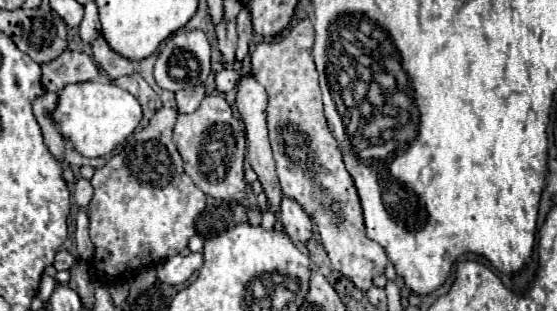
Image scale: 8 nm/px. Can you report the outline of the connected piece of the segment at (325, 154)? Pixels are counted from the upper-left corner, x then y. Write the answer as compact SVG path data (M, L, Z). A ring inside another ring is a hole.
M303 17L285 37L259 41L251 53L251 77L265 87L269 99L265 109L269 143L283 193L299 201L313 217L331 267L351 279L357 289L369 291L373 277L385 273L389 259L385 249L365 235L353 179L343 165L337 141L323 117L319 75L311 59L311 43L313 23L309 17Z

